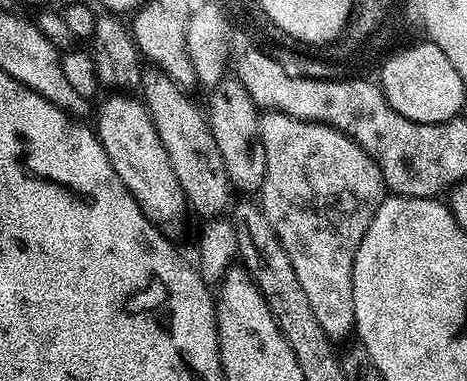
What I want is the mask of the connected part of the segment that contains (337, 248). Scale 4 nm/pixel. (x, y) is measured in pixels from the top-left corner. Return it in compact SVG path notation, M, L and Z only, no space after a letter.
M266 111L261 114L260 124L262 127L262 142L264 143L264 159L266 160L266 170L264 171L264 183L260 190L260 204L268 223L276 231L284 251L288 251L288 259L292 259L292 271L296 271L296 279L300 279L300 287L304 287L304 295L308 295L308 303L312 303L312 312L320 322L320 327L330 336L331 341L341 343L346 336L355 332L354 328L354 300L352 299L352 271L354 270L354 260L356 251L364 239L366 229L372 223L372 219L377 215L378 208L388 196L386 181L382 178L380 167L367 155L364 150L356 144L348 135L344 135L331 125L321 125L315 121L301 121L292 115L284 115L273 111Z

